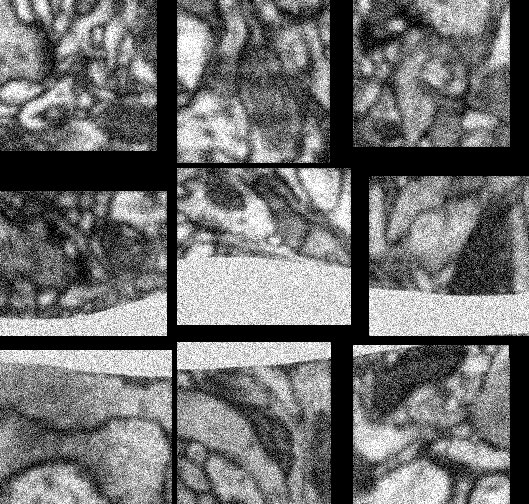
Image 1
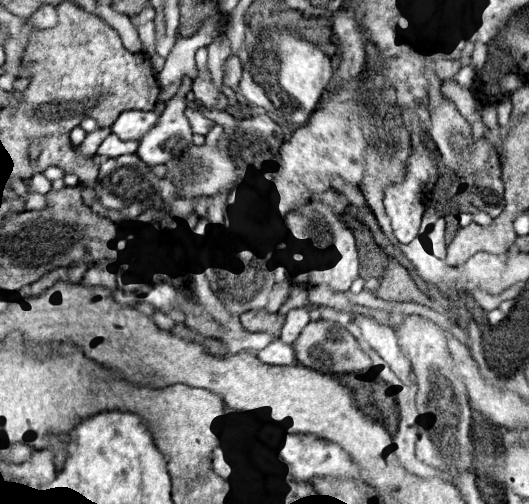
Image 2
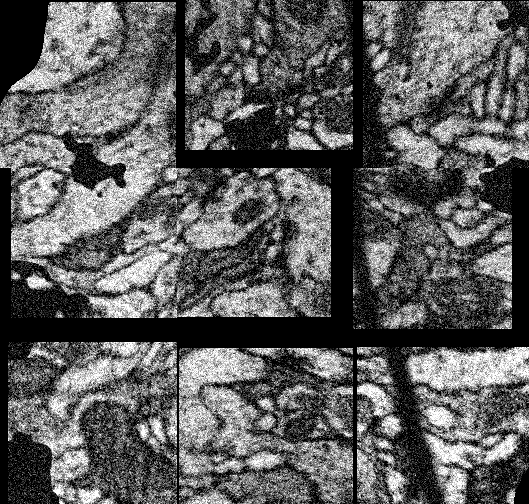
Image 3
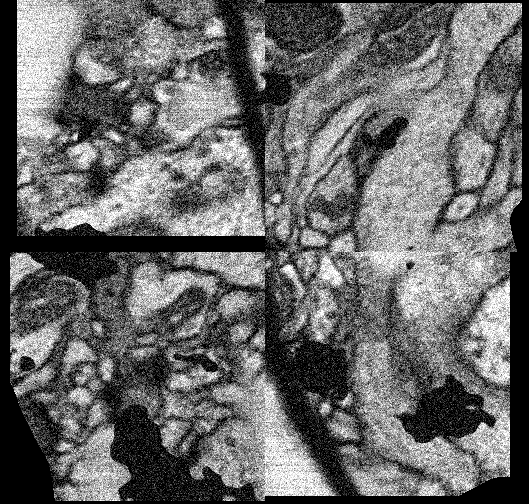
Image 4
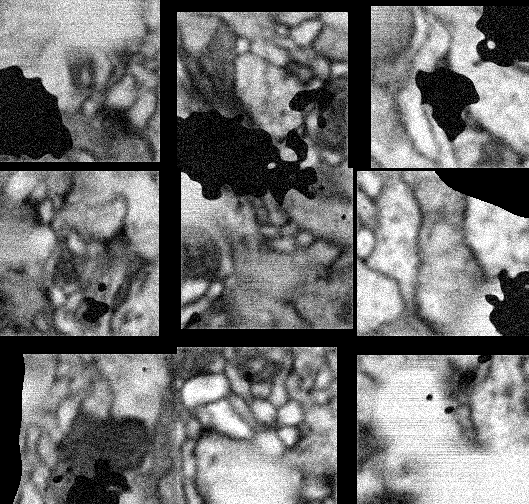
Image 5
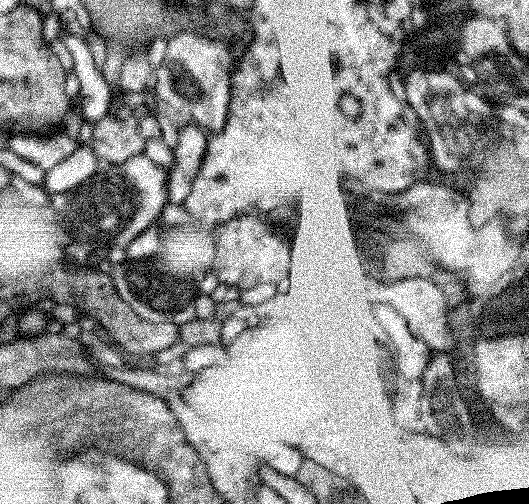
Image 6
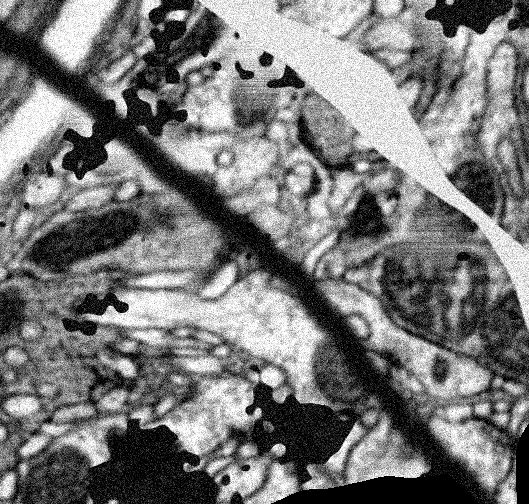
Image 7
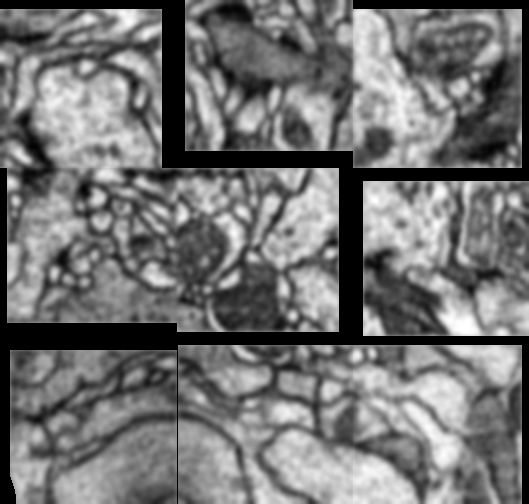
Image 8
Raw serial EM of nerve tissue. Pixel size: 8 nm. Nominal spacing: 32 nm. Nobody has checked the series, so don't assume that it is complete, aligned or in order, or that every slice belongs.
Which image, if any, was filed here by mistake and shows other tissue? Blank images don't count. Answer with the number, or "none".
7

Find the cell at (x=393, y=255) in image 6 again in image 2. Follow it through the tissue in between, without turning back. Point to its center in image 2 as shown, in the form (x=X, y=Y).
(x=396, y=285)

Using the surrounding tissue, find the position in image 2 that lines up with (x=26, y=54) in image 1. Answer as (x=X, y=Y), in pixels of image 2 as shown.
(x=133, y=82)

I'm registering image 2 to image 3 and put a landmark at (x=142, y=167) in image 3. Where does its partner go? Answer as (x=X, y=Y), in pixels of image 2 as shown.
(x=256, y=375)

